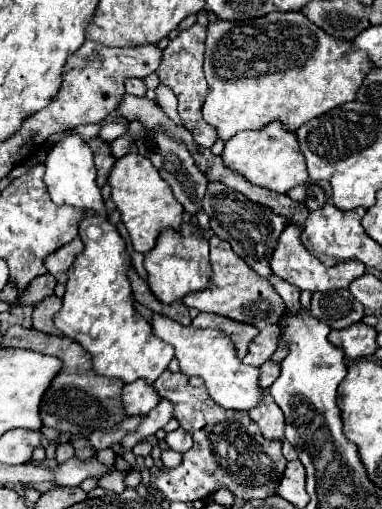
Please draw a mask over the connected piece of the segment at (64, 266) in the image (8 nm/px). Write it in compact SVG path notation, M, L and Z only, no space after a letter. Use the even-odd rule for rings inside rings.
M76 236L68 246L62 246L60 250L56 250L56 254L50 254L50 256L44 260L44 266L46 266L48 274L52 274L52 276L56 278L56 282L66 284L68 268L70 268L70 264L74 262L74 258L76 258L82 250L84 250L82 240Z

